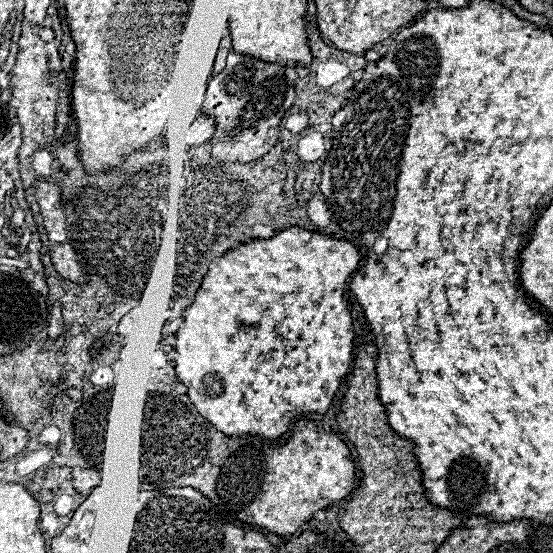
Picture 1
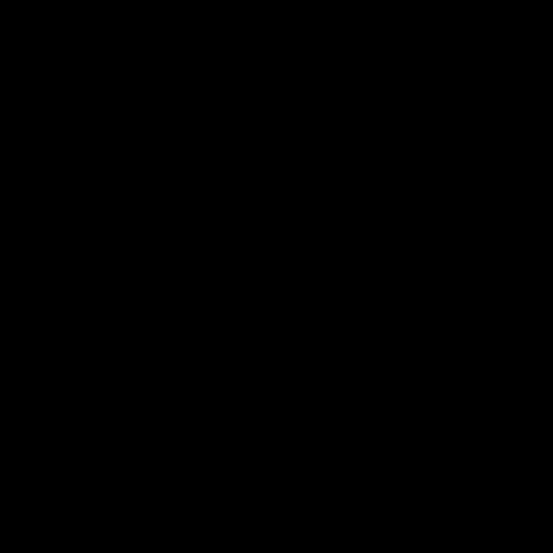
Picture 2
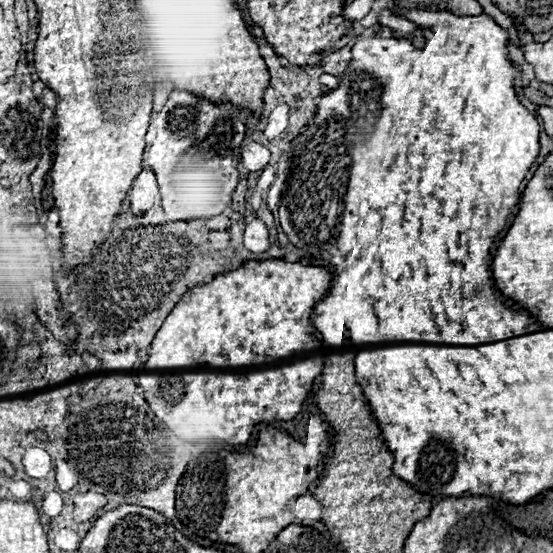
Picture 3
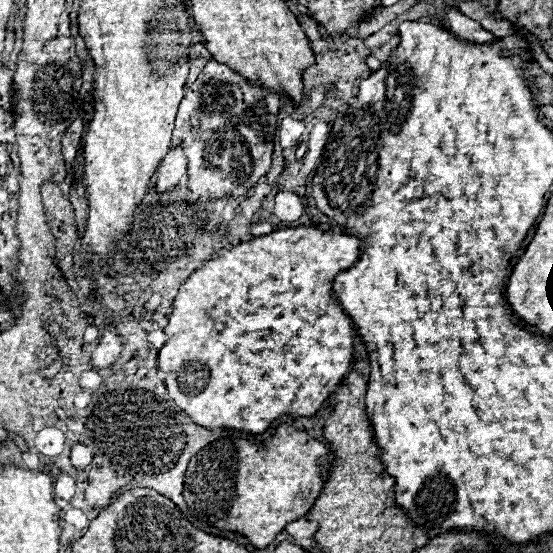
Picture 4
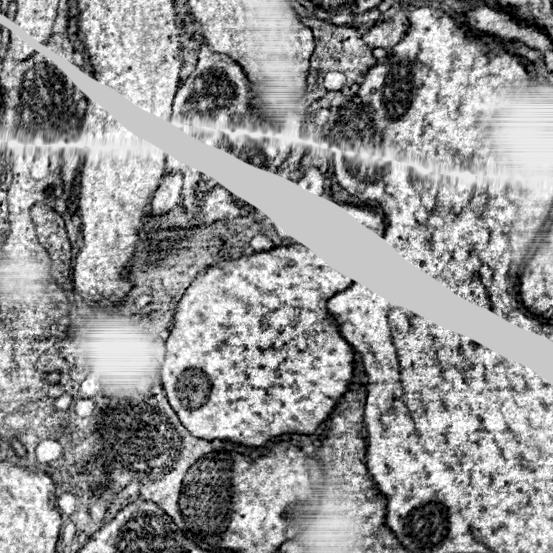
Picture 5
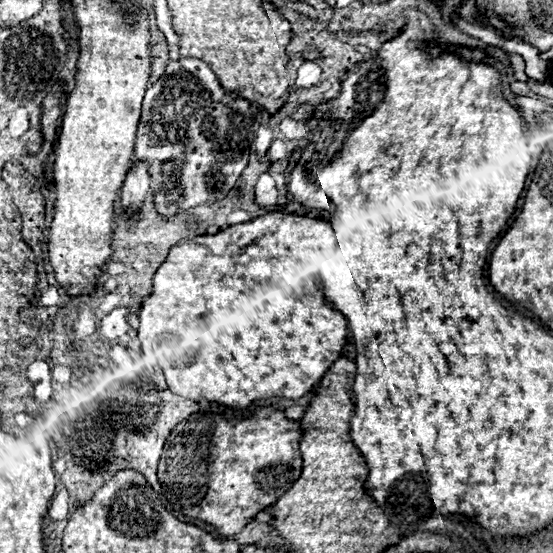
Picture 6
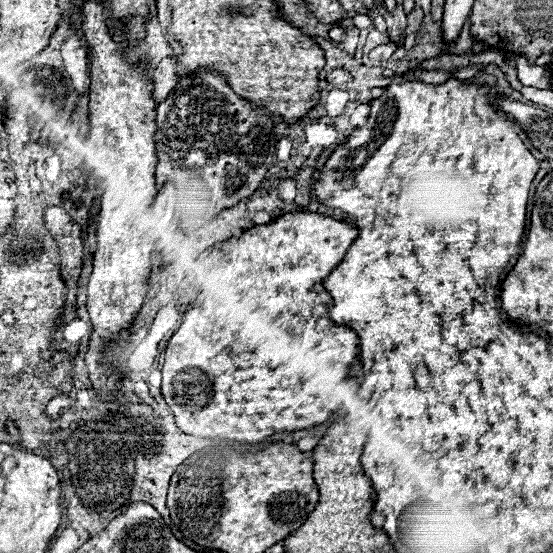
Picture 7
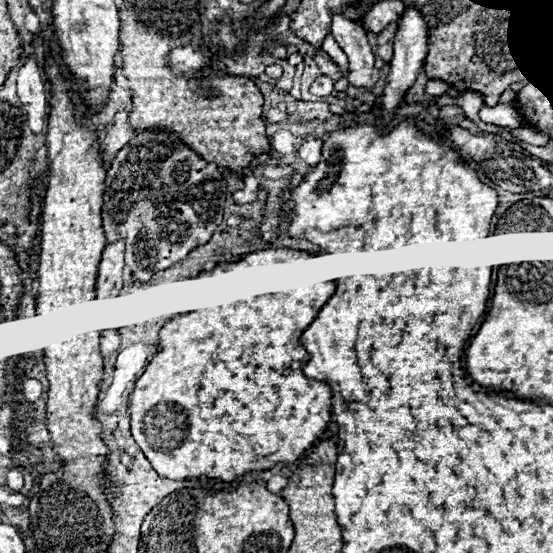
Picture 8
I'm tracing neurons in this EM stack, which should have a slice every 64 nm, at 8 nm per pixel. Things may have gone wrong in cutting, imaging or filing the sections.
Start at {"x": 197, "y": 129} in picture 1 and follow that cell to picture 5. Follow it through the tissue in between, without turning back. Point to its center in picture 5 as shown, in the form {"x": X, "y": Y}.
{"x": 166, "y": 198}

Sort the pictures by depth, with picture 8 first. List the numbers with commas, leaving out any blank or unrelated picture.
8, 7, 6, 5, 4, 3, 1

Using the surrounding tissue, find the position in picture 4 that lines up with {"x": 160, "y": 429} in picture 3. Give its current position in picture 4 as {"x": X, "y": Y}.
{"x": 179, "y": 415}

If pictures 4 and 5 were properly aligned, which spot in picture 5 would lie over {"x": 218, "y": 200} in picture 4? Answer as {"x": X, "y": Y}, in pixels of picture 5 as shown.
{"x": 218, "y": 212}

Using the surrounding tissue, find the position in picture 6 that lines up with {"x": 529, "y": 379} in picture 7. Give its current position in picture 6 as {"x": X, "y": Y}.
{"x": 517, "y": 365}

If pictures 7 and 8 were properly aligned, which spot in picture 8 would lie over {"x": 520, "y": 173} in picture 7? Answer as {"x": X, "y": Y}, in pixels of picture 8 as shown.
{"x": 483, "y": 205}

